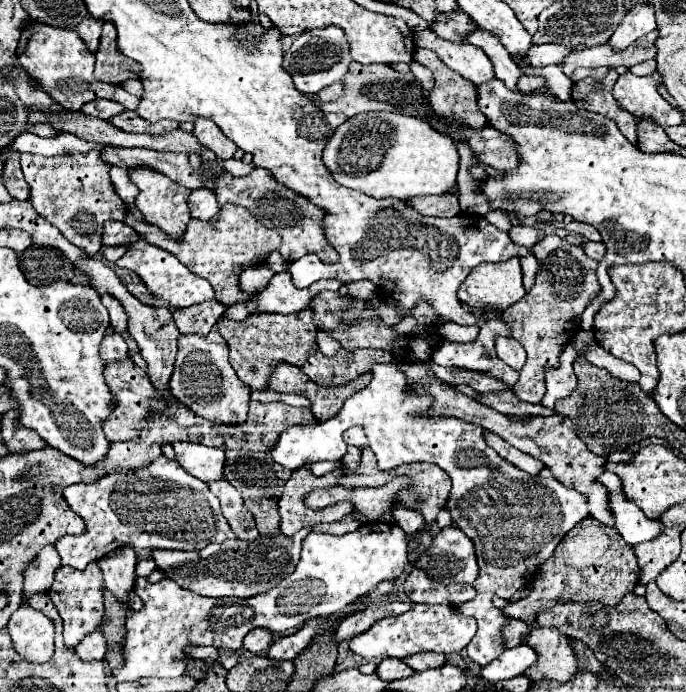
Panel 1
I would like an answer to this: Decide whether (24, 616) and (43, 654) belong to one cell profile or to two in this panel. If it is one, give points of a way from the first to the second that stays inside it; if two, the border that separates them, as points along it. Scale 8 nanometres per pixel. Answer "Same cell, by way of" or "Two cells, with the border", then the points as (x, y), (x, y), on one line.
Same cell, by way of (33, 635)

